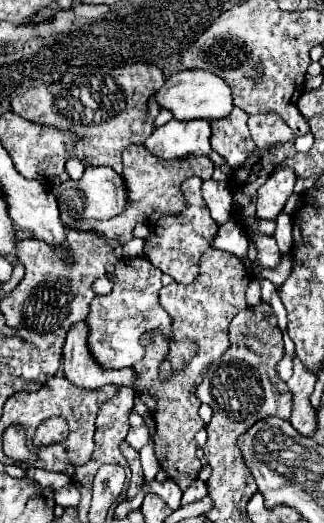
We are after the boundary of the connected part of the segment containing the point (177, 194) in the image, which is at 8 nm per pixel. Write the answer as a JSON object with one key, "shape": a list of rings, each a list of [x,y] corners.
{"shape":[[[144,143],[130,145],[122,153],[122,163],[124,163],[122,177],[126,179],[126,185],[130,189],[130,207],[126,207],[126,211],[122,215],[116,215],[114,219],[78,225],[78,229],[102,231],[108,237],[118,239],[120,243],[128,243],[132,239],[132,229],[138,223],[150,225],[150,221],[156,221],[164,215],[180,215],[186,209],[186,199],[184,199],[184,193],[182,193],[182,183],[186,181],[186,177],[196,175],[196,177],[202,177],[206,181],[206,179],[212,179],[212,173],[214,173],[214,163],[210,161],[208,155],[164,161],[164,159],[150,155],[150,151],[144,147]]]}

